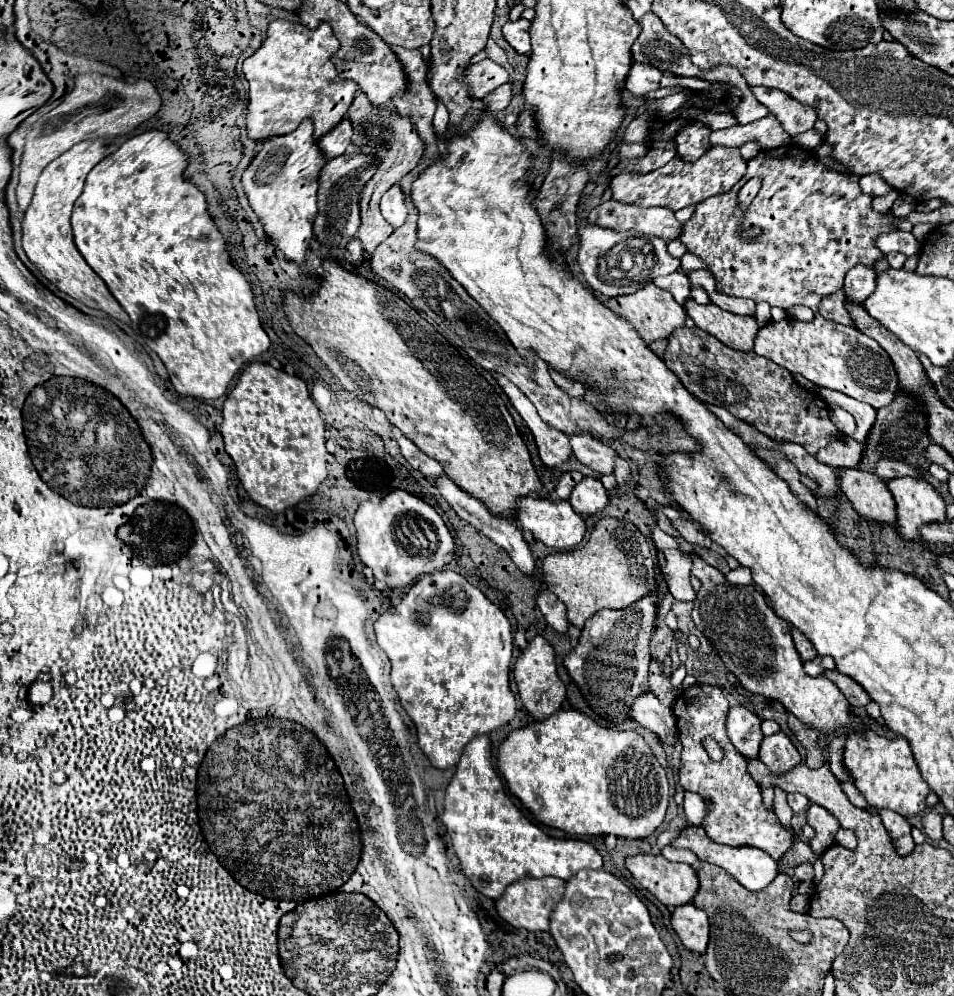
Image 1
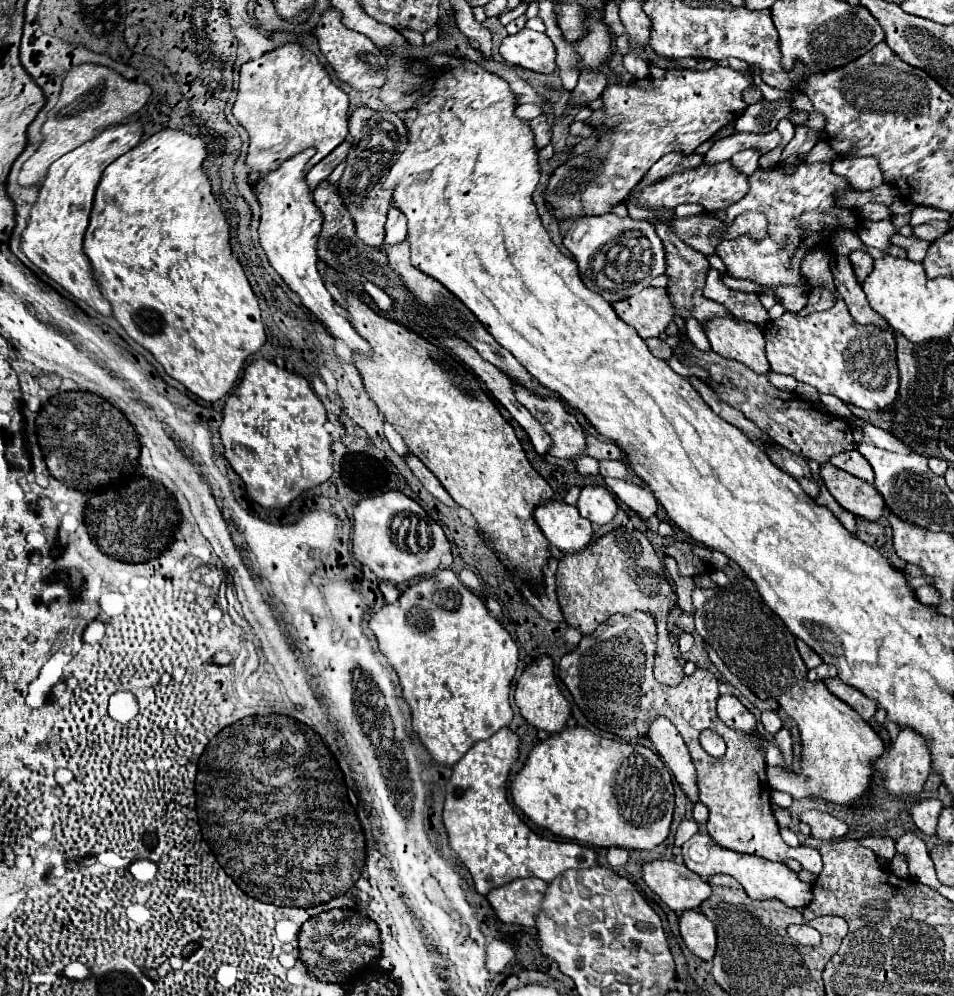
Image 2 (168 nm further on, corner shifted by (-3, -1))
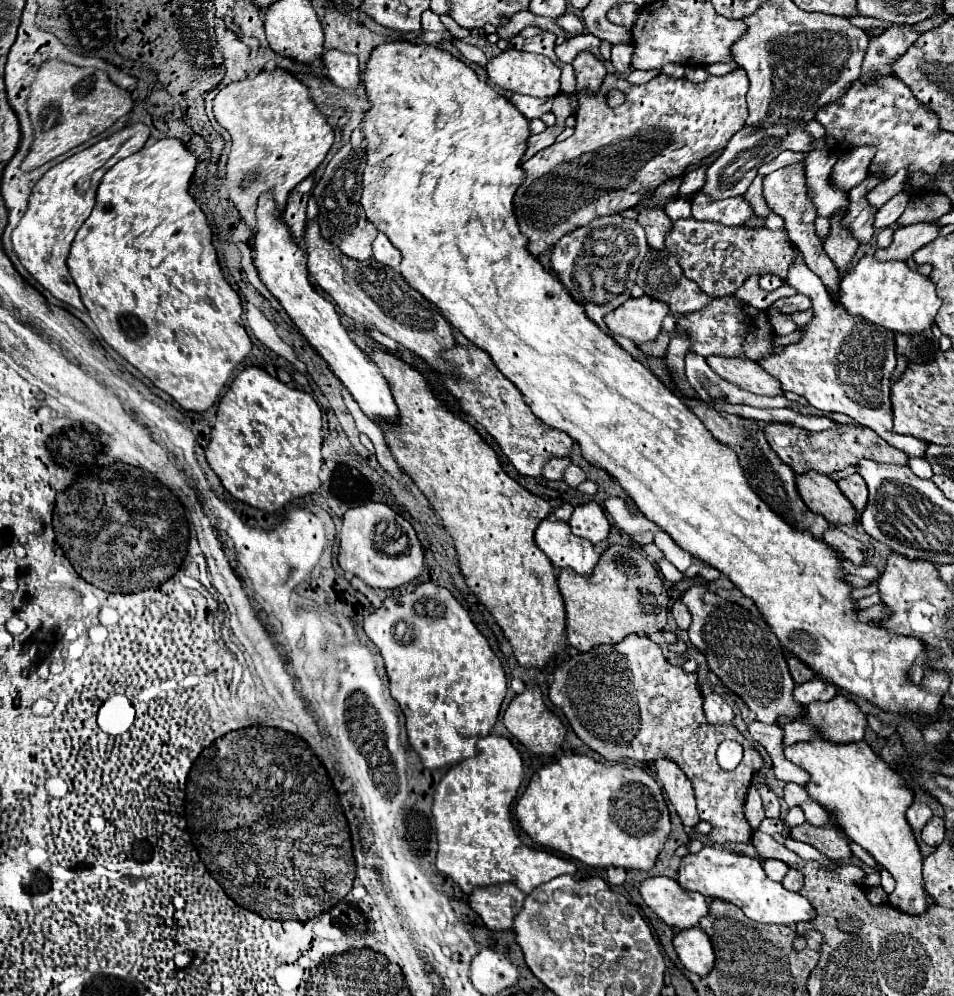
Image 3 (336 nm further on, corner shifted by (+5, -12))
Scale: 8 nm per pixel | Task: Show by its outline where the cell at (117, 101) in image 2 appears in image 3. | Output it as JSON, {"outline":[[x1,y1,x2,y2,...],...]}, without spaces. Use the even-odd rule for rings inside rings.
{"outline":[[48,59,44,65,40,65,40,71,32,81,26,107,32,119,34,143,26,159,20,163,20,169,32,171,82,145,84,141,104,133,116,119,132,109,132,99,126,89,114,85,100,69,76,67]]}

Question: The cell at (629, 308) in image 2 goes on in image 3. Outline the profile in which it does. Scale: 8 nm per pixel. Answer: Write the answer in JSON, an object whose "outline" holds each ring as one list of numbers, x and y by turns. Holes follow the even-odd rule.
{"outline":[[648,295,628,299,618,309,604,315,604,323,616,335,632,339,636,345,654,341,662,329,662,321,668,315,668,305]]}

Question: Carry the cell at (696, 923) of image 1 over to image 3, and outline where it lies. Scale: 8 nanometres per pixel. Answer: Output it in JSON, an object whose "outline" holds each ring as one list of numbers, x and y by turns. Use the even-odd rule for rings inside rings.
{"outline":[[700,927,680,931,674,937,674,949,676,949,682,965,696,975,704,977,714,967,712,943]]}

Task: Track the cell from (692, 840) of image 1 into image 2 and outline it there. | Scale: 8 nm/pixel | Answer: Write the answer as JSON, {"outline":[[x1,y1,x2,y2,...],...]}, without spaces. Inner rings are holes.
{"outline":[[694,834,688,842,682,844,682,856,684,856,684,864,696,872,698,876,702,876,704,880,708,880,714,874,730,874,734,876,742,888,746,890,746,894,754,900,768,900,768,898,778,898,782,900,786,906,790,908,802,908,812,900,812,886,804,884,796,872,792,872,786,864,782,862,770,862,758,856,748,856,748,854,736,854,732,850,720,848,708,834]]}

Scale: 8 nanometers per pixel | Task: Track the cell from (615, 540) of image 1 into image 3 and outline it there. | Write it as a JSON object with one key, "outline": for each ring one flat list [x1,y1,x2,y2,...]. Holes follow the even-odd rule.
{"outline":[[608,547,590,577,582,577,572,569,562,569,558,587,566,605,566,639,582,653,590,651,594,645,620,643,632,633,650,637,666,625,668,591,654,563,634,547]]}

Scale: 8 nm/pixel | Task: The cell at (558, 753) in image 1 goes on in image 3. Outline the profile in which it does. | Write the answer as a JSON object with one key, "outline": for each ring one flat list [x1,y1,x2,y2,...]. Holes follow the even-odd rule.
{"outline":[[562,755,554,765,542,767,526,787,520,801,516,803,514,813,520,821,520,827,528,833,528,837,534,843,562,853,570,859,578,859,588,867,600,869,652,869,670,833,668,807,664,803,662,789,654,777,650,777,638,765,598,763,586,755]]}

